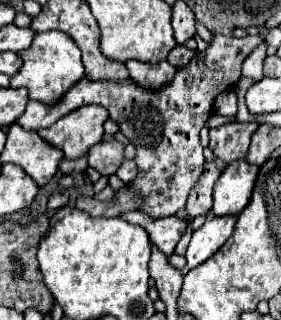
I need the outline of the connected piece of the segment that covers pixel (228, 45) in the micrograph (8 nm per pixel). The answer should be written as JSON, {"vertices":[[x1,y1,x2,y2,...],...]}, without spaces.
{"vertices":[[213,35,205,51,195,51,189,65,179,67,173,81,161,85,159,89,145,89,133,79,123,81,93,81,83,77,75,83,57,105,45,105,39,101,29,101,25,113,17,119,23,129,37,131,41,127,51,127,63,115,95,103,109,111,109,119,119,125,119,131,135,145,139,153,139,173,131,187,145,197,141,211,151,217,167,217,185,209,187,197,193,185,203,173,205,157,199,143,199,131,213,113,213,101,219,93,227,91,235,81,239,81,241,65,245,57,263,43,261,35,247,35,243,39]]}

